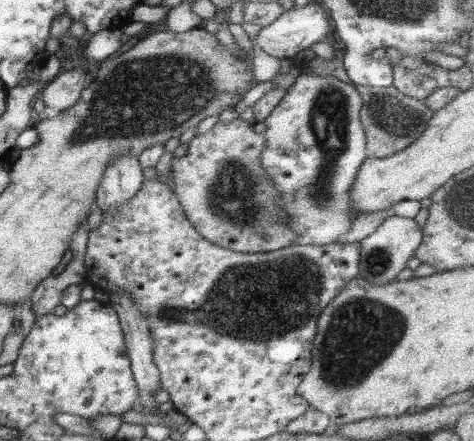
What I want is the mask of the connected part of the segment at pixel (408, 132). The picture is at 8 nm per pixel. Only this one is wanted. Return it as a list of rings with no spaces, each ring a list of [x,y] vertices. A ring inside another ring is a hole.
[[[392,86],[355,87],[363,104],[361,105],[360,123],[364,130],[366,152],[368,156],[385,158],[409,146],[425,130],[434,112],[423,101],[405,96]]]

